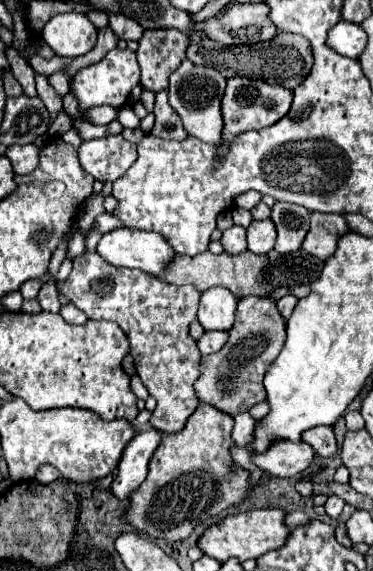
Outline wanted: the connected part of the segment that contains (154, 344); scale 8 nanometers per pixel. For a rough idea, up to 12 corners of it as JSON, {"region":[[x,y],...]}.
{"region":[[73,258],[57,284],[129,338],[157,400],[149,424],[183,430],[199,406],[189,334],[199,292]]}

